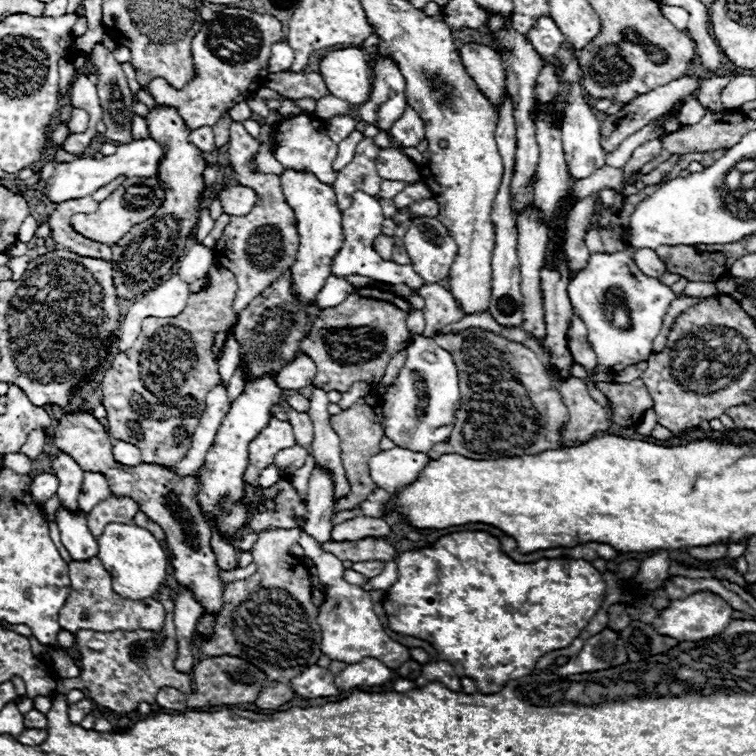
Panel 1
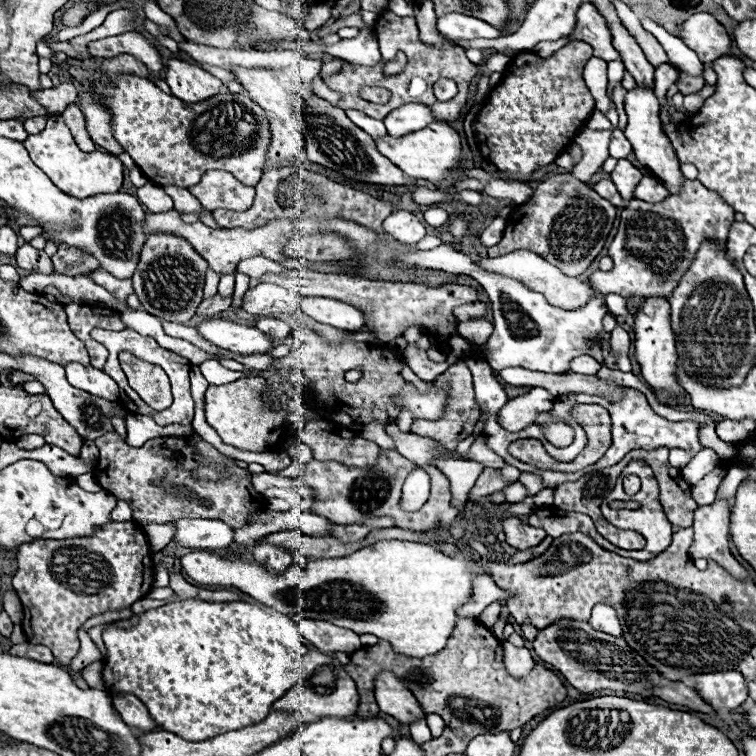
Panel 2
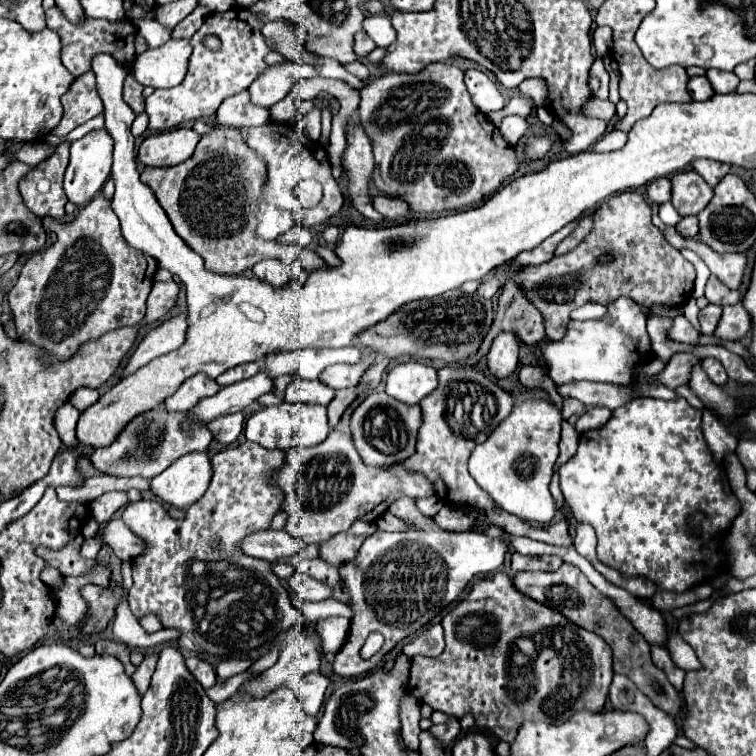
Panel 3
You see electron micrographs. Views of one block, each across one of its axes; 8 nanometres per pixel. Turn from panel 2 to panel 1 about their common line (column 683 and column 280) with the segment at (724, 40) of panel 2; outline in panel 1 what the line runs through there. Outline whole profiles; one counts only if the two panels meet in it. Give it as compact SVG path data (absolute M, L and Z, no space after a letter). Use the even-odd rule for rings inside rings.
M224 8L212 20L204 22L192 40L196 78L182 90L174 90L164 78L156 78L150 82L148 92L160 106L176 108L190 130L214 126L228 108L248 100L248 96L264 86L264 80L268 78L270 48L280 40L284 40L282 24L274 16L242 8Z

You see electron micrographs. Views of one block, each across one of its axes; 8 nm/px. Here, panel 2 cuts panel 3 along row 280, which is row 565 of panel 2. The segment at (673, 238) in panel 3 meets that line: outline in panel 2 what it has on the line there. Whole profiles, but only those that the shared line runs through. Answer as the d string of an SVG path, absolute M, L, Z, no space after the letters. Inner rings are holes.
M718 498L710 506L694 512L694 542L690 546L692 558L712 558L736 578L746 578L748 572L736 562L728 548L728 518L732 498Z

